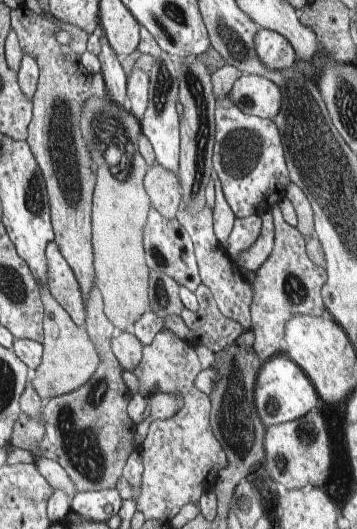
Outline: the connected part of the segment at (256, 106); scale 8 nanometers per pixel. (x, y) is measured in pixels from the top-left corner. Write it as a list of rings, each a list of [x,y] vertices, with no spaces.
[[[243,73],[233,82],[229,101],[245,113],[273,121],[283,107],[280,86],[259,75]]]

